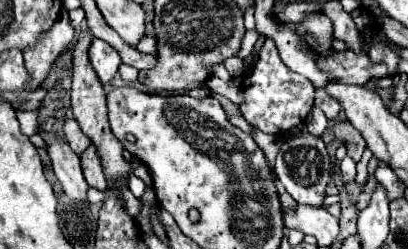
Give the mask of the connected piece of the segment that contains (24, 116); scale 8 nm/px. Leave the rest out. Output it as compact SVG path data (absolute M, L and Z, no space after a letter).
M18 108L18 122L20 122L22 132L24 132L26 136L36 134L36 130L38 130L37 117L38 111L22 110L22 108Z

